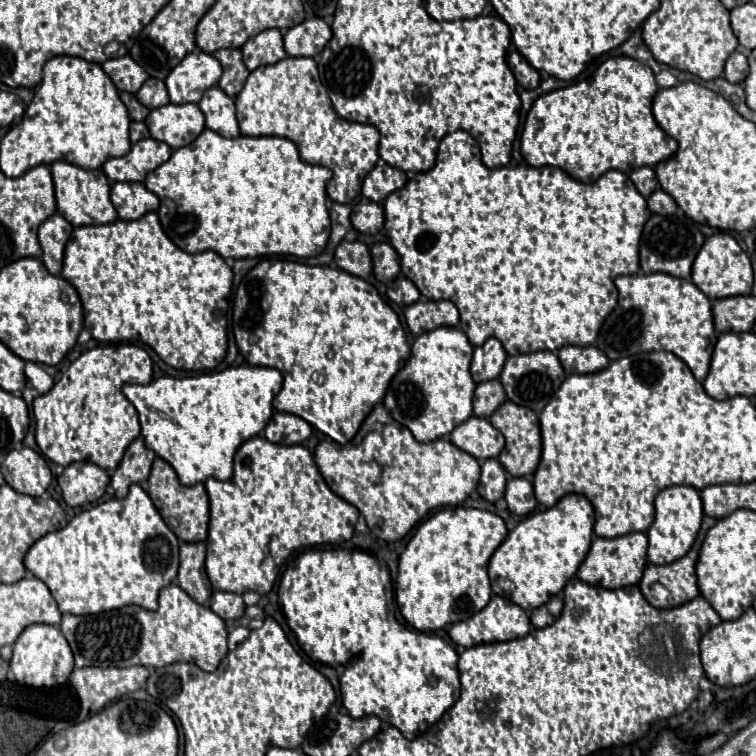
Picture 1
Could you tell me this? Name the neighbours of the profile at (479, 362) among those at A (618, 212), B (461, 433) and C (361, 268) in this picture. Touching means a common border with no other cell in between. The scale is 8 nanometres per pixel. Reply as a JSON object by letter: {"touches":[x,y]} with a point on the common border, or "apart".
{"A":{"touches":[495,338]},"B":"apart","C":"apart"}

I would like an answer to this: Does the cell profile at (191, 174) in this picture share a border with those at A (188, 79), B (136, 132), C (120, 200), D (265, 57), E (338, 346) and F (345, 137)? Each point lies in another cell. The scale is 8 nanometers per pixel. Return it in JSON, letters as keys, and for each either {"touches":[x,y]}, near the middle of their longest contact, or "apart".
{"A":"apart","B":"apart","C":{"touches":[154,193]},"D":"apart","E":{"touches":[273,256]},"F":{"touches":[299,156]}}

